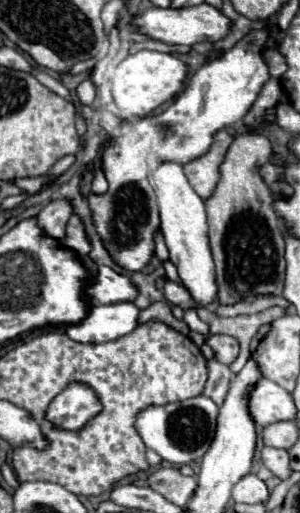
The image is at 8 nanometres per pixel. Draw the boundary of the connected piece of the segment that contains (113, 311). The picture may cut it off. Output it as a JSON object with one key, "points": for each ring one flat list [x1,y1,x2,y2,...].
{"points":[[132,302,92,306,80,324,66,326,66,336,74,342,110,342,130,334,138,326,138,314]]}

